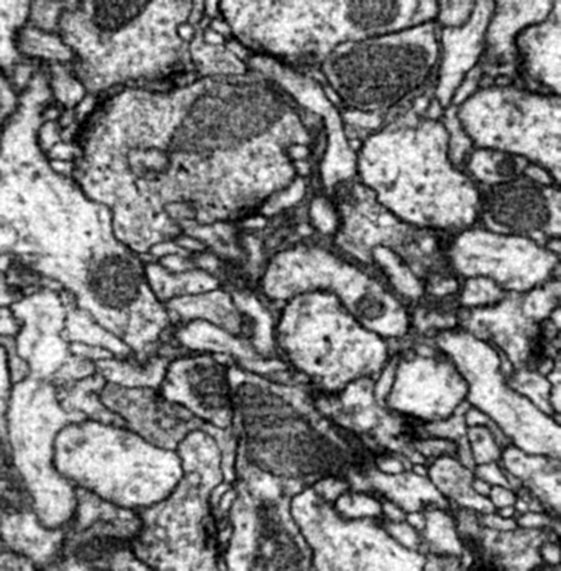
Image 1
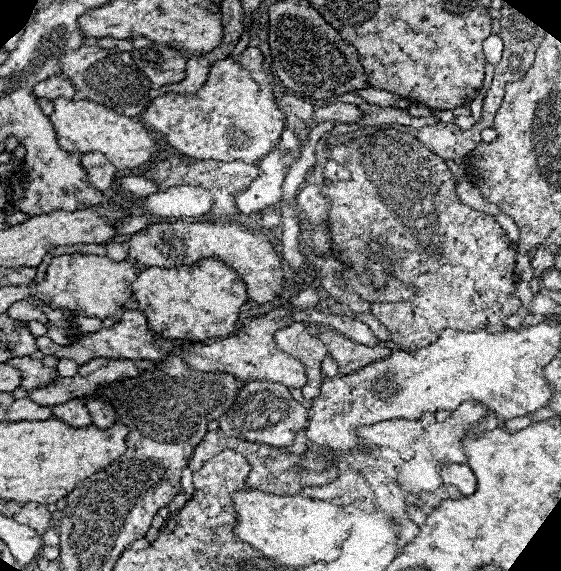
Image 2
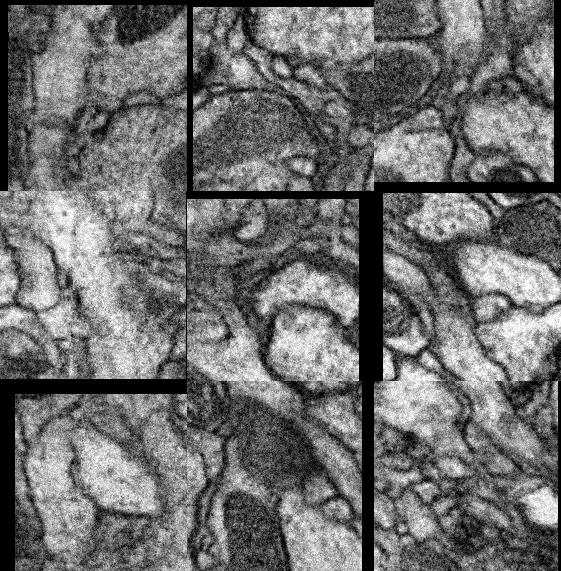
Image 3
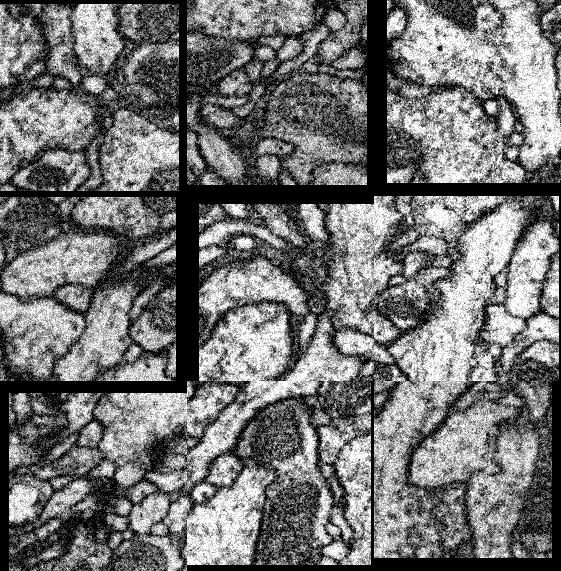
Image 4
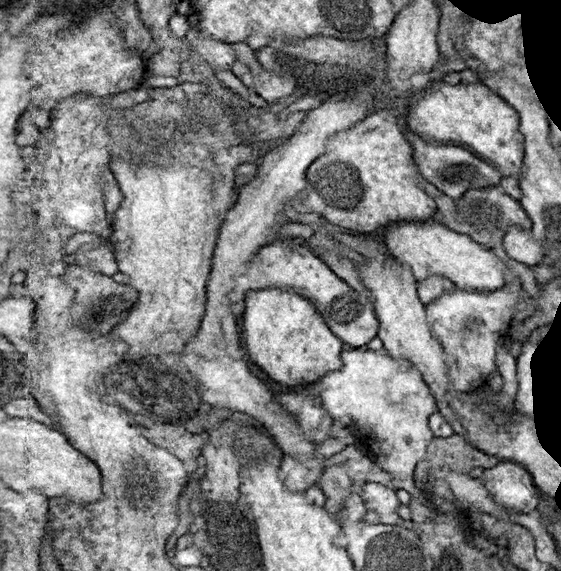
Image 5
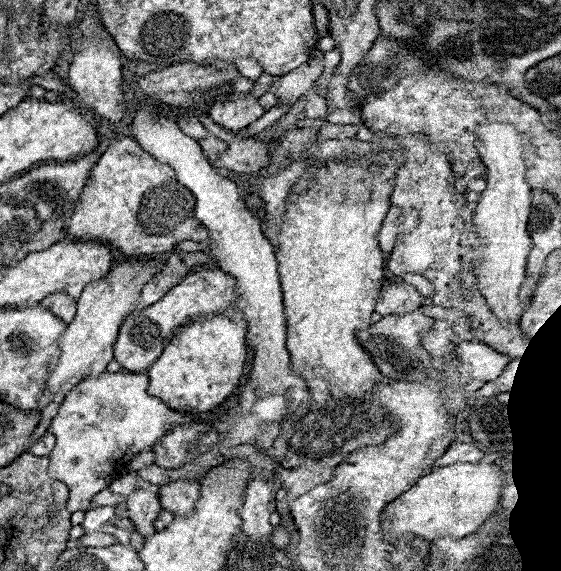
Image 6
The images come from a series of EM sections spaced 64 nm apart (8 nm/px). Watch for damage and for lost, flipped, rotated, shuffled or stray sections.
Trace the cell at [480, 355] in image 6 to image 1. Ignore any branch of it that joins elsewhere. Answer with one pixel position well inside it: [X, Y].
[79, 326]

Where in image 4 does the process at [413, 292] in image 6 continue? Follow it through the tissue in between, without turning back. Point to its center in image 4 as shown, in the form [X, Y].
[413, 263]

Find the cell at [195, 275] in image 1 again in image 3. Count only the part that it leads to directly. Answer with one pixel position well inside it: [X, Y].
[165, 297]

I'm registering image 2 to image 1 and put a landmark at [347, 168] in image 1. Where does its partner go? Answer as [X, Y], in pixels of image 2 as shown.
[276, 151]

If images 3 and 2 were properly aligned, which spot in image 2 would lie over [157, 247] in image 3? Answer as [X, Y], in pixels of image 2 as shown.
[388, 329]

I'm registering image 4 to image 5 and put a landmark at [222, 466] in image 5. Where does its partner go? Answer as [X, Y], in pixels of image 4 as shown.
[295, 458]

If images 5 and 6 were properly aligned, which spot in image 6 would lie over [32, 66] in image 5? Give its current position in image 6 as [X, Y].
[474, 111]

